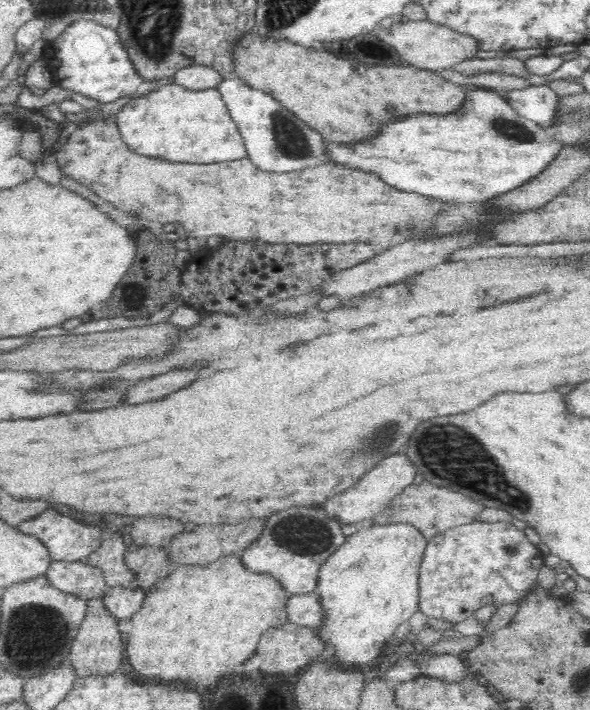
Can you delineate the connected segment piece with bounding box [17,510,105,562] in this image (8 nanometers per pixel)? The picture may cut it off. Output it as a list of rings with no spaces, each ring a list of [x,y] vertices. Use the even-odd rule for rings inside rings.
[[[46,510],[36,518],[28,518],[17,526],[24,534],[33,534],[39,538],[49,550],[49,557],[54,560],[67,560],[68,562],[76,562],[90,556],[92,552],[99,549],[101,541],[105,535],[102,531],[104,526],[90,526],[90,524],[82,524],[70,516],[58,514],[56,510]]]

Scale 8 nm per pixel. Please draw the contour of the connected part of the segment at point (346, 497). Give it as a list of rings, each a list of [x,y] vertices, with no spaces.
[[[392,454],[392,456],[384,458],[374,470],[366,472],[356,486],[350,486],[342,494],[330,498],[324,504],[326,514],[330,514],[330,518],[338,518],[342,524],[354,524],[354,522],[362,522],[362,520],[372,521],[373,517],[380,514],[382,508],[389,503],[388,500],[398,496],[414,482],[414,476],[416,476],[416,466],[410,462],[410,458],[406,454]]]

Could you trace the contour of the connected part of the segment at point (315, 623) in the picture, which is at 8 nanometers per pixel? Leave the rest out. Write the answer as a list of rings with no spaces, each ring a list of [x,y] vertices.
[[[315,591],[308,594],[294,594],[287,604],[290,623],[319,628],[326,622],[326,609]]]

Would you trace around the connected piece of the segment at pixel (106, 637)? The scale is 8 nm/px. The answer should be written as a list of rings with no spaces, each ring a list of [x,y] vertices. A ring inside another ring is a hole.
[[[103,596],[88,600],[84,621],[78,628],[74,643],[70,644],[67,657],[67,662],[73,666],[79,678],[91,676],[90,674],[114,674],[119,671],[124,658],[124,634],[118,631],[119,622],[114,614],[106,609]]]

